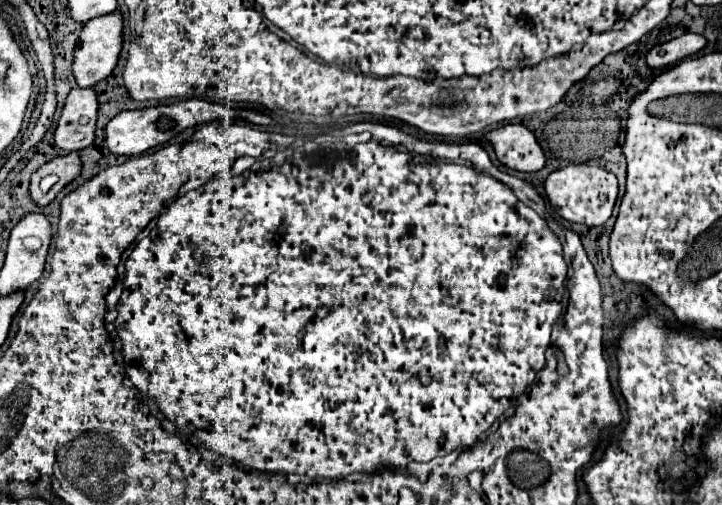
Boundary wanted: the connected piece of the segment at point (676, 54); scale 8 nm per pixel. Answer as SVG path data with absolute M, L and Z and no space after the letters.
M684 34L680 38L674 38L670 42L654 46L646 54L646 64L650 68L668 68L668 66L672 66L672 64L700 52L704 46L706 46L704 36L700 36L700 34Z

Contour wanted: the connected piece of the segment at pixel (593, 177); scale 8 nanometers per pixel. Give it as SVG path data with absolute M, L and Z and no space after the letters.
M570 164L566 168L560 168L548 174L544 182L544 190L550 206L560 218L568 222L586 224L586 226L600 226L612 216L612 210L618 198L618 180L612 172L606 172L598 166Z

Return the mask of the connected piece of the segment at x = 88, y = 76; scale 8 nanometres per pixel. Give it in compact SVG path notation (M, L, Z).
M116 10L110 16L100 16L84 24L78 46L74 50L74 62L72 62L72 74L80 88L92 88L100 80L108 78L118 62L122 50L122 14Z

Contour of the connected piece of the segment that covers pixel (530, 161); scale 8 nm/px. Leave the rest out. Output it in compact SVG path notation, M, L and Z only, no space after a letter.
M508 124L486 134L486 140L492 144L496 158L518 172L536 172L544 168L546 158L536 142L534 134L522 124Z

